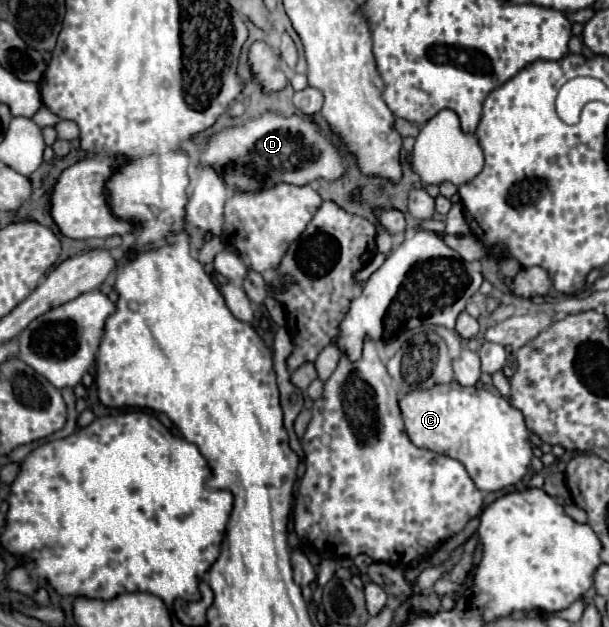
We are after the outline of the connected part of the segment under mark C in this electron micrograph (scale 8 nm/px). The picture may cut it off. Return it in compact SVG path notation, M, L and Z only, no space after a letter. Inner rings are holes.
M453 380L449 384L435 384L429 390L413 390L399 396L399 408L411 442L419 448L459 460L475 486L483 492L495 492L517 484L529 472L533 456L529 430L521 412L503 396L485 388L467 388Z

